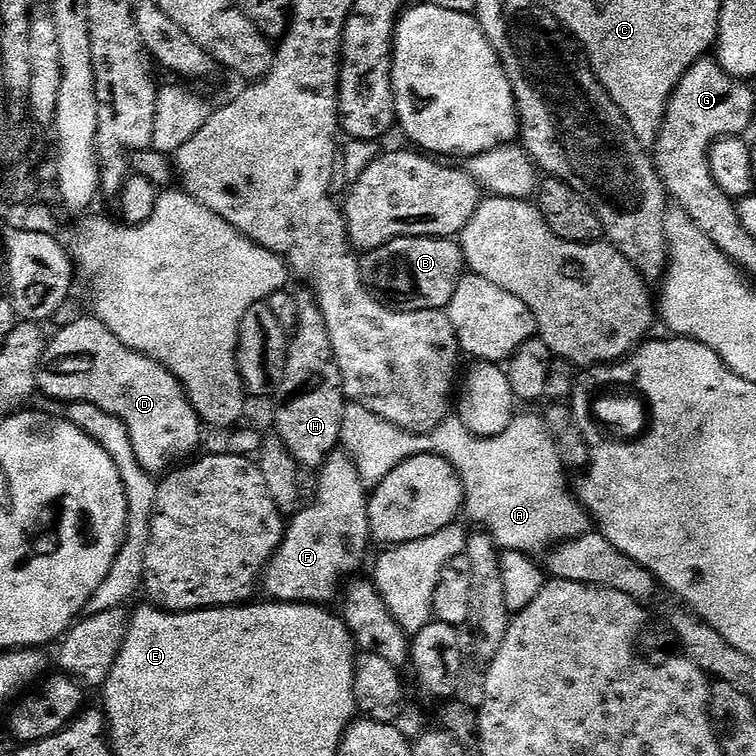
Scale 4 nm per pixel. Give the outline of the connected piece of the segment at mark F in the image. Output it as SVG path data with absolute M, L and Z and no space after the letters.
M337 450L328 457L328 461L318 469L316 481L316 497L307 501L300 511L287 521L284 541L278 546L272 561L264 570L262 592L268 595L265 597L269 601L281 604L331 605L331 600L341 595L346 581L355 577L359 573L356 571L364 564L364 555L368 552L372 535L368 517L369 485L365 484L362 474L358 472L358 466L344 450Z

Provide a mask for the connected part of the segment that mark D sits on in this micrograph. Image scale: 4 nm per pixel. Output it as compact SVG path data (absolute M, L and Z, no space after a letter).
M92 314L73 326L72 344L68 344L66 333L57 334L56 352L60 355L56 365L53 368L45 367L40 373L38 392L41 397L49 396L52 400L64 400L63 402L94 402L94 406L106 410L108 414L114 414L130 430L130 440L134 442L134 454L138 454L138 462L142 462L144 469L150 473L167 473L177 462L187 461L193 455L191 452L200 444L202 421L192 403L188 401L188 395L184 393L184 385L170 369L164 368L157 360L134 351L133 348L127 348L101 320Z

